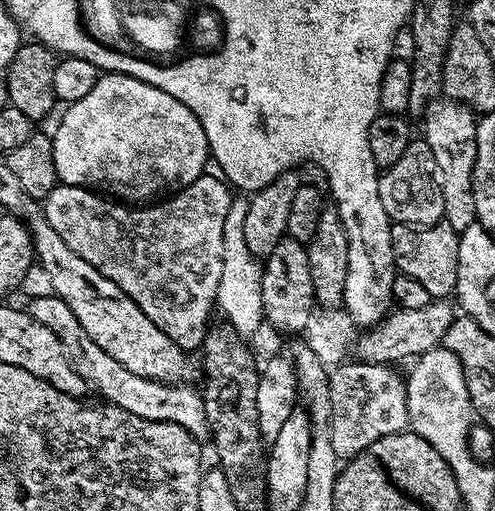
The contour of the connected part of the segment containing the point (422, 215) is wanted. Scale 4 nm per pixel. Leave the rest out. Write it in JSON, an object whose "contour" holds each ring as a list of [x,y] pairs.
{"contour":[[[414,139],[403,157],[378,176],[379,199],[392,222],[427,227],[444,218],[443,193],[436,173],[436,161],[431,149],[423,139]]]}

